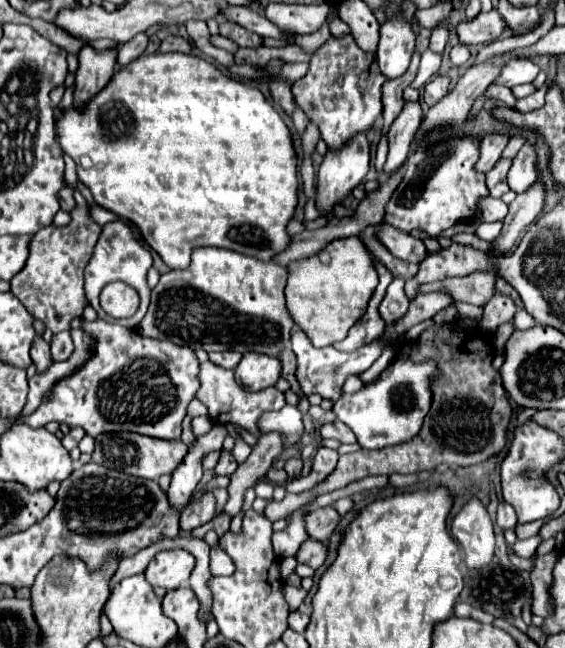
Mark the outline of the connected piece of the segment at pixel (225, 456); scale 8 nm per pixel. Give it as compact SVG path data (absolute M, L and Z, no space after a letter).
M222 451L222 455L220 455L220 461L218 461L218 465L216 465L216 469L214 469L214 473L216 475L232 475L234 471L238 469L238 463L234 461L234 457L232 457L232 453L226 453L226 451Z

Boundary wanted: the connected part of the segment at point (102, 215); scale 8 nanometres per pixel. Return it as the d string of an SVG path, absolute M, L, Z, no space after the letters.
M96 203L90 207L90 217L92 217L92 219L94 219L94 221L101 227L116 219L116 215L114 215L112 211L108 211L108 209L104 209L104 207L96 205Z

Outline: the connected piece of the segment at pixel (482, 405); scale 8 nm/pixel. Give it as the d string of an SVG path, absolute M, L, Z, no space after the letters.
M458 323L432 325L420 335L420 345L418 351L414 351L414 361L424 361L430 357L436 357L440 377L432 385L432 409L426 415L418 437L414 437L414 441L376 451L360 449L358 453L342 455L338 469L322 485L318 485L318 493L346 487L350 481L364 479L366 475L406 475L436 469L440 463L474 465L502 451L506 445L506 429L510 423L512 407L508 393L502 387L500 373L492 369L492 335L480 331L478 327L460 327Z

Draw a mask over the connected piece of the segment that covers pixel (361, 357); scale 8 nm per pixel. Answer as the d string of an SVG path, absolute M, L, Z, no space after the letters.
M292 329L292 351L296 353L298 357L298 367L296 367L296 379L302 387L302 393L306 397L310 395L320 395L322 399L330 399L330 401L338 401L344 391L344 381L348 375L354 375L354 373L362 373L366 371L382 353L382 347L384 347L384 341L378 341L376 345L366 345L354 353L342 353L342 351L336 351L334 347L324 347L324 349L316 349L310 345L308 337L300 331L300 329Z

